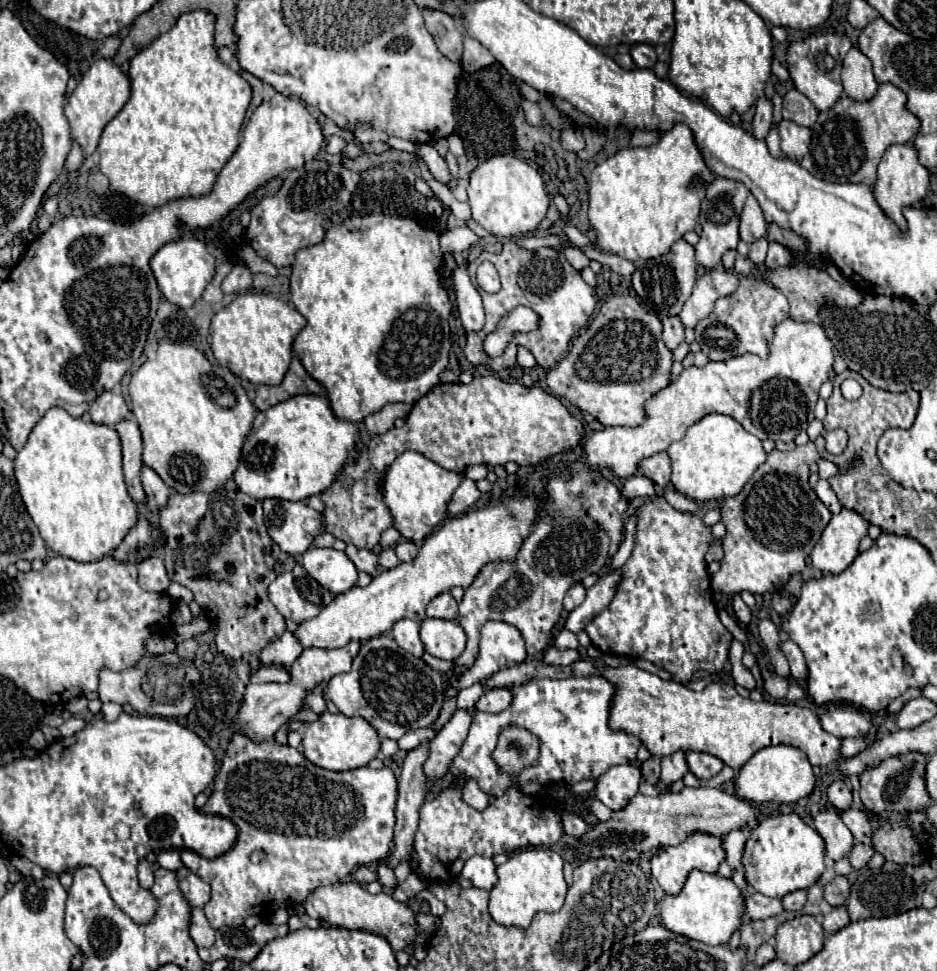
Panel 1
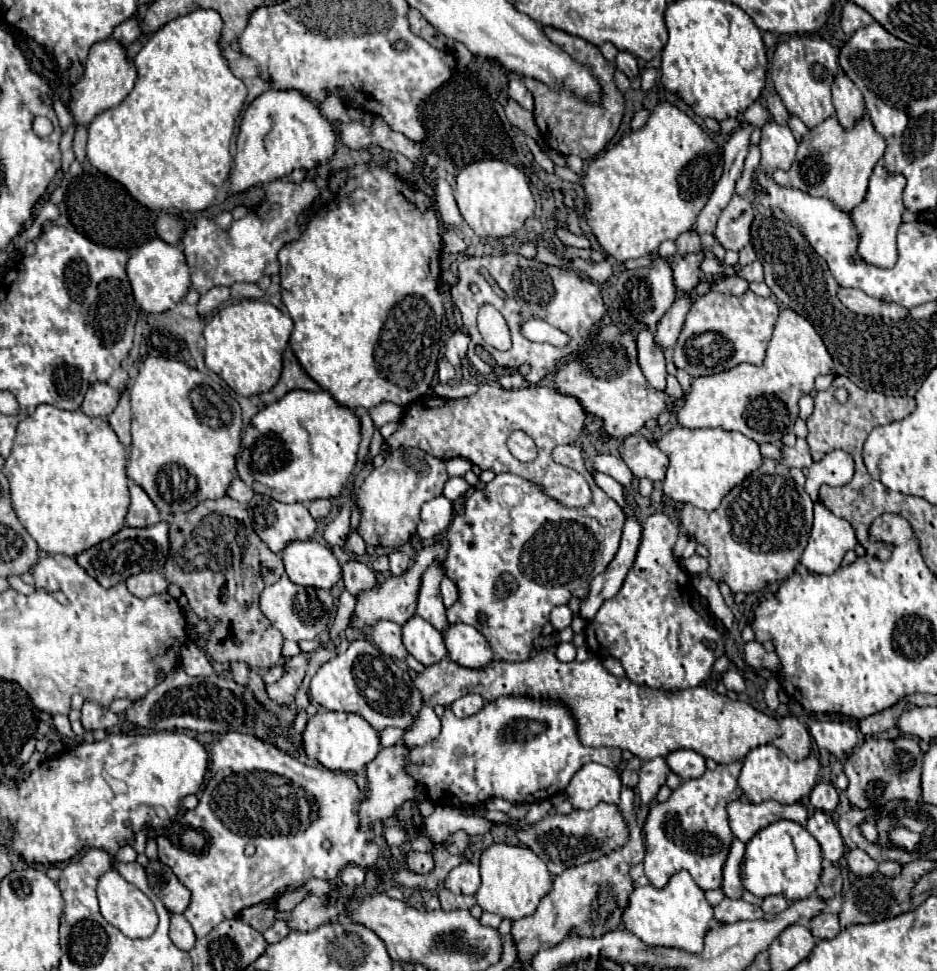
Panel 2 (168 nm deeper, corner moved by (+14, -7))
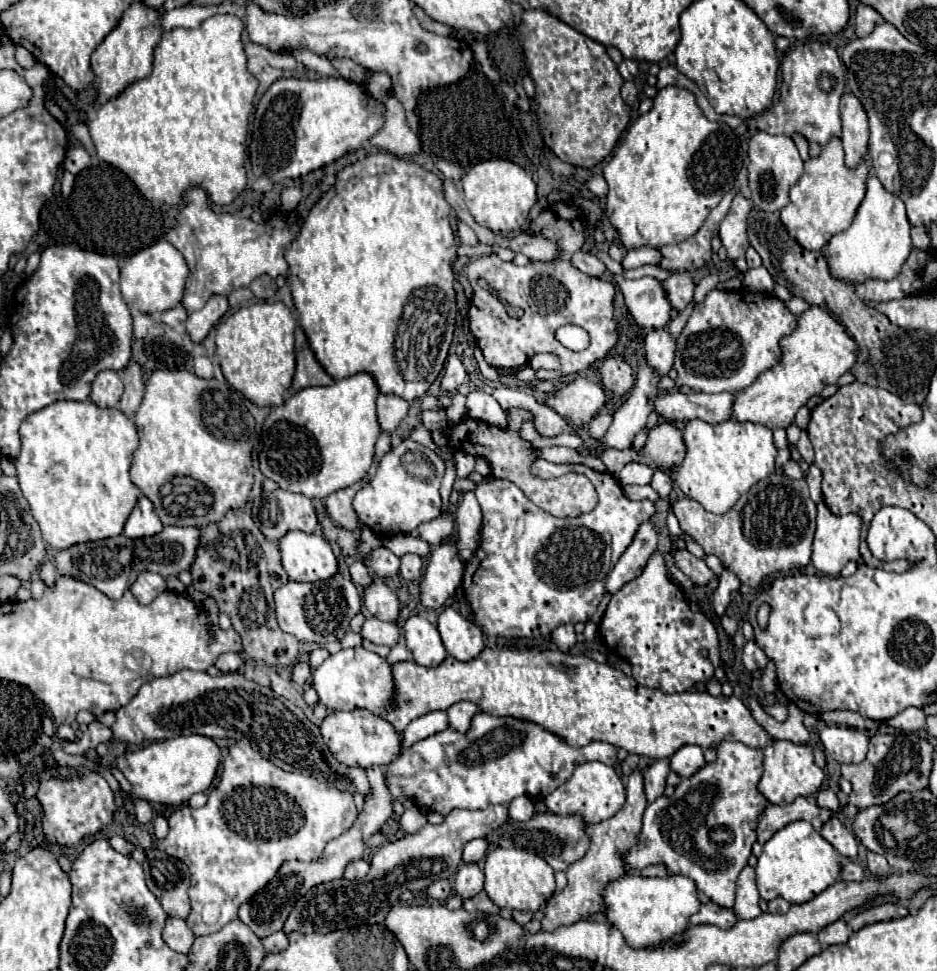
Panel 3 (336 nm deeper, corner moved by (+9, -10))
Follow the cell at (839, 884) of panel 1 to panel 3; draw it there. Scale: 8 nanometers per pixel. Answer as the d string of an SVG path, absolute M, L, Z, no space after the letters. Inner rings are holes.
M847 862L847 864L843 864L841 880L857 880L857 882L861 882L865 876L867 876L867 874L865 874L865 868L863 868L861 864L857 864L857 862Z

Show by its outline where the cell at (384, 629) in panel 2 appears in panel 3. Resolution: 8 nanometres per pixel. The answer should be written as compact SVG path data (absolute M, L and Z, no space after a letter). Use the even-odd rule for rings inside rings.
M367 618L363 628L361 628L361 636L373 644L385 644L385 646L395 646L401 638L401 628L395 622L383 622L377 618Z

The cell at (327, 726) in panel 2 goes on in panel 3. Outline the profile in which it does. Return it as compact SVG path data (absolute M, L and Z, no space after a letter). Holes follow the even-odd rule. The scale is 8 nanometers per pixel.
M355 708L349 712L331 712L321 724L323 738L331 748L333 756L347 766L369 768L373 764L387 766L401 756L401 734L383 718L365 708Z

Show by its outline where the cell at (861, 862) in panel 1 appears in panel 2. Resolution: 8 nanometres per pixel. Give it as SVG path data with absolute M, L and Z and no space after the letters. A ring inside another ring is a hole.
M852 849L846 853L846 861L848 861L848 869L854 873L854 875L870 875L876 871L878 863L874 859L868 857L868 853L864 853L862 849Z

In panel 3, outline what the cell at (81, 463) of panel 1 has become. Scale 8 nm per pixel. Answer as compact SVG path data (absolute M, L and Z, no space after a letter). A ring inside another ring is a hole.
M59 400L33 414L21 424L21 454L15 460L19 486L39 522L43 540L59 550L87 540L103 540L123 532L125 520L135 508L141 492L129 478L133 452L139 446L137 426L119 408L99 408L93 400Z

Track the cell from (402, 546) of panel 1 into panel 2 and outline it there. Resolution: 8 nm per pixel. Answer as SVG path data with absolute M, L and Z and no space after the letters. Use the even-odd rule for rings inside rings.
M394 549L388 553L390 559L390 573L400 575L410 567L410 555L404 549Z

